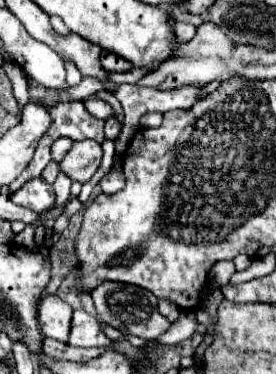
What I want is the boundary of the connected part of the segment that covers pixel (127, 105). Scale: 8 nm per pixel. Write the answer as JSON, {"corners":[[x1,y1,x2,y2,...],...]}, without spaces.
{"corners":[[119,84,113,90,113,96,121,102,125,112,125,128,121,132,121,140,117,142,117,150,125,148,131,134,139,128,139,118,149,112,169,112,175,108,191,108,205,86,183,86,173,90,153,90,137,84]]}

